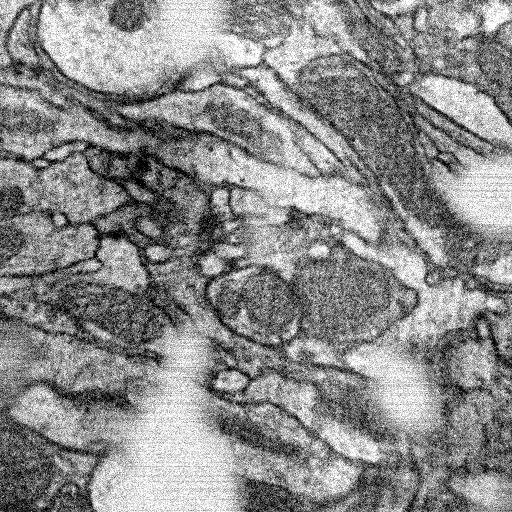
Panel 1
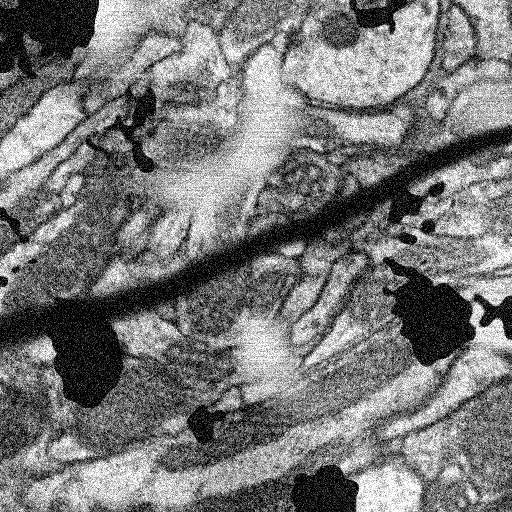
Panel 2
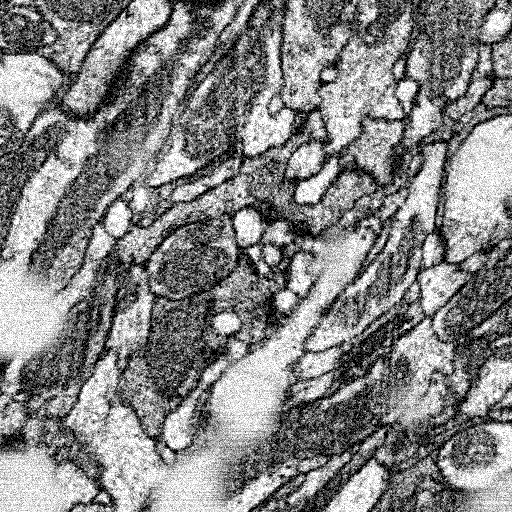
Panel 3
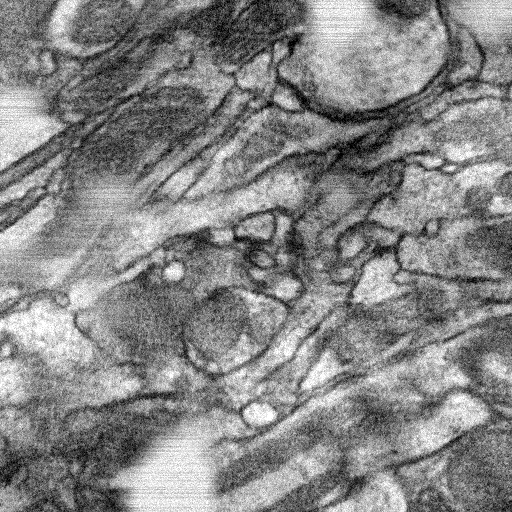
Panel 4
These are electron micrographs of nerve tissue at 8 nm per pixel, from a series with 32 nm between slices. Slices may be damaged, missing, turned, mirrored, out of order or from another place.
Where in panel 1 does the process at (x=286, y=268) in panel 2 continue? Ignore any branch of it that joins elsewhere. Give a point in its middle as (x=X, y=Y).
(x=253, y=303)

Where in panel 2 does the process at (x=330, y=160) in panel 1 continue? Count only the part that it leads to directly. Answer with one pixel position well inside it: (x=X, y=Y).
(x=168, y=236)

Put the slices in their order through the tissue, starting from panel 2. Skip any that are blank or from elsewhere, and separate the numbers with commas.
2, 3, 4, 1

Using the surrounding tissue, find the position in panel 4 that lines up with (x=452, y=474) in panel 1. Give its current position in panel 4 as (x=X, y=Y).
(x=42, y=484)

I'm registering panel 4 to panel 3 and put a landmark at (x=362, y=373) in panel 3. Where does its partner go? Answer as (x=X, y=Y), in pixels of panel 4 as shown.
(x=175, y=141)

